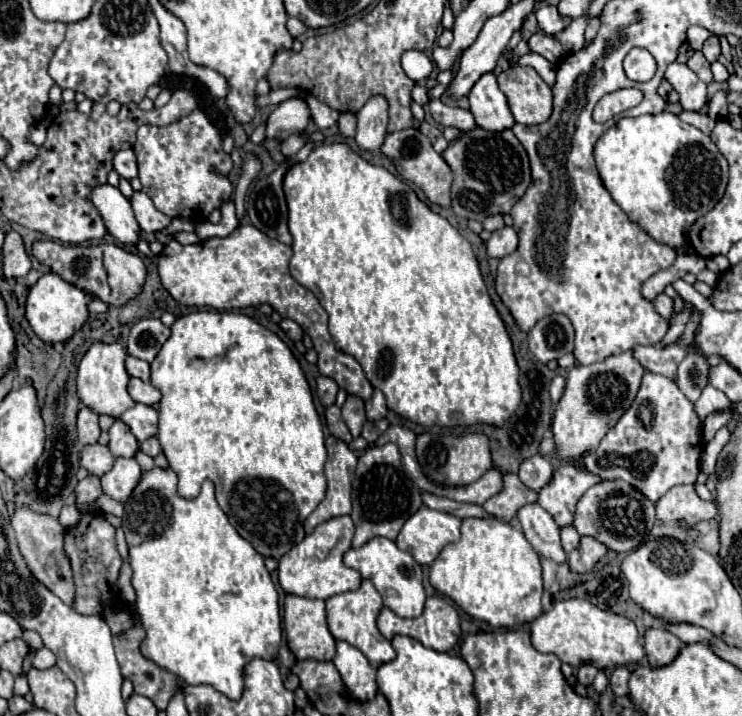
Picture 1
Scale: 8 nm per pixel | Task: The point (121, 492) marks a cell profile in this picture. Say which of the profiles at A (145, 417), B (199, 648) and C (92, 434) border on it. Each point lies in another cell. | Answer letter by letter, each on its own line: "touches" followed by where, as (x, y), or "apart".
A: apart
B: touches (133, 487)
C: apart

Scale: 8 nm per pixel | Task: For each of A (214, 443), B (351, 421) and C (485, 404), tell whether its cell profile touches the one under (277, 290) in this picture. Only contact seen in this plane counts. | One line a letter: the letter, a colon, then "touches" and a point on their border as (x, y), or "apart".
A: touches (219, 309)
B: touches (357, 395)
C: touches (327, 321)

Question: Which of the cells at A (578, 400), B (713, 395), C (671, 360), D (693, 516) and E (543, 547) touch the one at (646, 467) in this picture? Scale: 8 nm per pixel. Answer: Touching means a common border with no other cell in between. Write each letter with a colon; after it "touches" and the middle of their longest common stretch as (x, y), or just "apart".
A: touches (611, 427)
B: touches (695, 413)
C: touches (660, 374)
D: touches (673, 486)
E: apart

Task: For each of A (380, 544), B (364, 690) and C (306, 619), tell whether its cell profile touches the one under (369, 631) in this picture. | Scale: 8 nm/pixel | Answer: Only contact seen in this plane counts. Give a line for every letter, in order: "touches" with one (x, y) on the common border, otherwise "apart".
A: touches (375, 588)
B: touches (359, 650)
C: touches (327, 622)

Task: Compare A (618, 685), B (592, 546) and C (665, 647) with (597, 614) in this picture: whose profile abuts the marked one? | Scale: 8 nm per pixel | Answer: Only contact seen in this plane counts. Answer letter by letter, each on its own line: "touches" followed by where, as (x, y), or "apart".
A: touches (623, 664)
B: apart
C: touches (642, 647)

